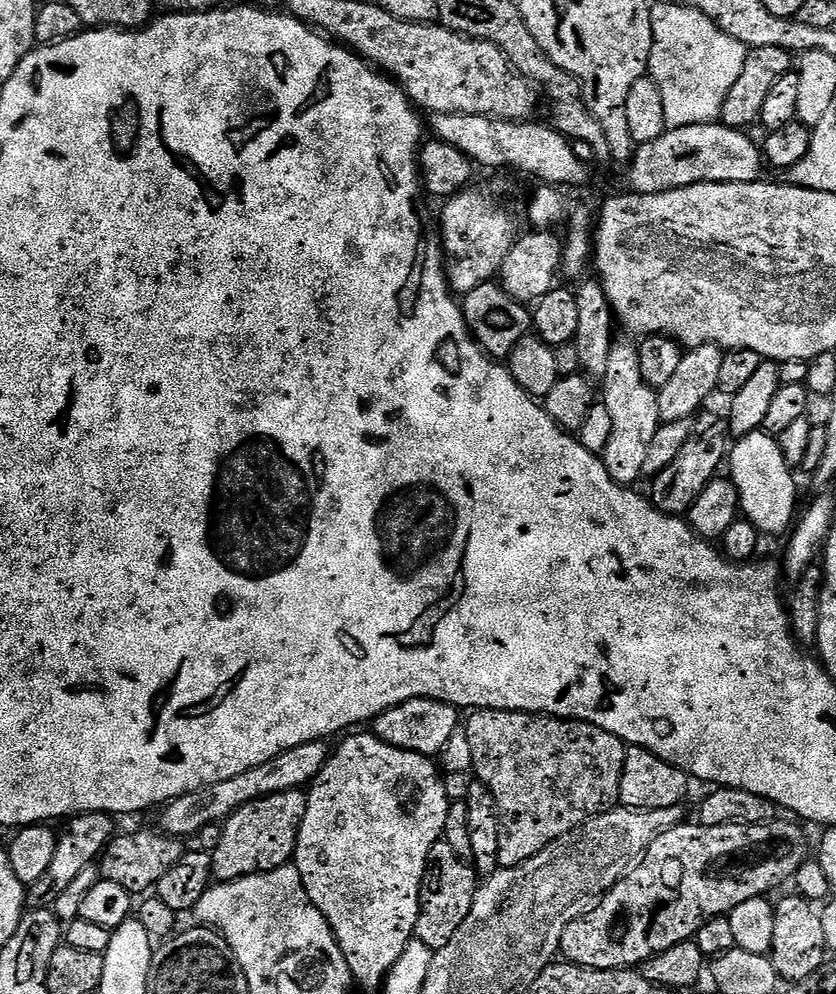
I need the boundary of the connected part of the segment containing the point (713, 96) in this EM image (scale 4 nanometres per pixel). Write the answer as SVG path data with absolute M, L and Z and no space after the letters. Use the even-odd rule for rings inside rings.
M652 4L652 49L648 75L662 94L666 110L666 126L698 126L720 120L726 94L742 75L749 48L738 38L730 38L706 14L693 8L672 4Z

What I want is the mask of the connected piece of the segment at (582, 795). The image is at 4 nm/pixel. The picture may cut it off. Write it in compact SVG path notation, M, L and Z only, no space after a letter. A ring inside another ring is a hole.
M482 708L471 713L467 717L466 731L470 742L470 754L472 755L471 771L479 783L484 784L494 794L496 803L496 815L500 817L500 837L498 838L498 865L501 868L517 868L534 858L550 842L562 838L562 834L570 834L582 822L586 822L591 816L601 816L603 812L611 812L620 804L620 783L622 782L622 766L624 765L624 753L626 745L614 734L602 730L585 720L562 720L559 716L542 716L538 712L511 712L510 710L494 710Z

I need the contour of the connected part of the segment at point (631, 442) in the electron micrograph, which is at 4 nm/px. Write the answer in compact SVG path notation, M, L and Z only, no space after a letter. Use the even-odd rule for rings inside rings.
M617 339L613 343L602 381L602 403L610 413L610 442L606 442L602 459L614 482L632 486L637 483L636 479L644 476L646 453L662 421L658 414L657 389L651 388L646 378L642 378L642 369L638 367L638 347L631 339L628 340Z

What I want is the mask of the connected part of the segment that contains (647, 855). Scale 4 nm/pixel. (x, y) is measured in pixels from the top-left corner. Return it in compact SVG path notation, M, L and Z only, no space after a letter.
M777 818L771 820L769 824L723 824L722 826L706 826L699 822L685 822L677 824L676 827L666 830L661 836L656 836L654 842L646 849L638 863L629 868L628 872L620 879L613 888L600 897L595 906L589 907L584 915L578 919L570 921L564 928L562 942L560 943L559 955L567 963L586 966L587 968L597 968L598 970L614 970L615 968L636 968L651 958L654 954L662 954L662 950L670 950L670 946L678 946L678 942L686 942L693 939L705 926L716 917L727 917L729 912L734 910L734 906L742 906L742 902L750 902L750 898L759 896L767 897L771 888L779 886L783 880L791 881L793 876L803 866L804 861L809 859L808 840L804 837L804 832L799 828L799 823L791 819L783 820Z

